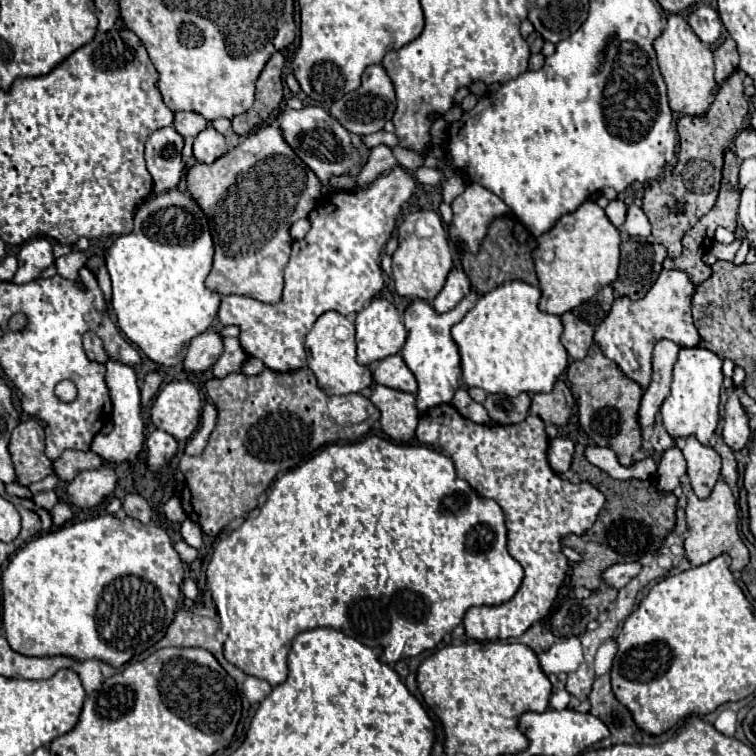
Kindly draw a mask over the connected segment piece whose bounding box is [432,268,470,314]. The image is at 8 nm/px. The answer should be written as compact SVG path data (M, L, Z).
M454 268L442 288L442 292L432 300L432 308L436 314L450 312L466 294L470 292L470 280L466 278L462 268Z

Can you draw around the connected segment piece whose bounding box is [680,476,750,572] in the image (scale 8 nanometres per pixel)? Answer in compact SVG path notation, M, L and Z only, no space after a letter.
M688 476L682 478L680 486L688 498L688 506L686 506L688 538L684 542L684 548L686 548L686 558L690 560L690 564L692 566L706 564L724 552L724 554L730 554L730 558L732 558L732 572L744 570L750 562L750 554L748 554L748 548L744 546L744 542L740 540L740 534L738 534L738 508L736 508L736 500L734 500L734 494L728 488L728 484L724 480L718 480L716 486L712 488L712 494L704 500L700 500L694 494L694 490L688 482Z

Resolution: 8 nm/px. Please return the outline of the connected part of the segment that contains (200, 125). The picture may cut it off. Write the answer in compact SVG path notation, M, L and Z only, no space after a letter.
M176 112L174 128L178 134L196 134L206 128L206 120L196 112Z

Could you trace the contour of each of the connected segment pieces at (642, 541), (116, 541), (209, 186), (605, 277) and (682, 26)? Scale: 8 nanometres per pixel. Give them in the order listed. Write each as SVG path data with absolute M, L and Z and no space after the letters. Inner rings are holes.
M574 456L574 462L564 476L568 480L586 480L606 496L606 506L598 514L590 536L570 536L564 540L566 546L578 550L582 556L582 562L572 564L570 586L586 586L596 590L600 586L600 574L608 566L620 562L638 562L654 544L658 548L676 526L678 498L674 492L660 492L656 478L614 480L604 470L590 464L586 456Z
M98 516L92 520L76 522L72 526L62 526L54 532L42 534L30 542L26 542L12 558L6 570L2 572L2 626L6 632L6 640L12 650L24 654L24 656L72 656L78 660L88 660L88 658L100 658L116 668L124 666L130 662L134 656L140 652L148 650L154 646L168 630L170 622L174 620L174 612L178 608L178 598L180 598L180 582L182 582L184 570L178 554L172 548L172 542L166 534L164 528L152 526L152 524L142 524L136 518L130 516Z
M276 124L264 126L250 134L244 142L240 142L232 152L226 152L212 164L196 164L188 170L188 190L192 198L202 206L210 220L212 238L214 238L214 266L210 276L206 278L206 288L226 296L226 294L246 294L258 298L266 304L278 302L282 298L284 288L284 268L290 258L290 226L306 218L314 206L318 206L326 190L318 176L294 154L286 140L282 138L282 130Z
M586 200L576 212L562 216L550 232L538 236L534 262L542 290L540 310L560 316L590 300L598 290L618 278L620 232L596 202ZM546 250L554 250L554 258L550 262L544 260Z
M670 14L666 30L662 32L660 38L654 42L660 72L664 76L664 82L668 86L668 100L670 108L678 114L688 114L688 116L704 116L706 110L710 108L712 102L712 92L716 88L714 80L714 60L712 60L712 48L704 44L690 24L686 22L684 16L680 14Z

